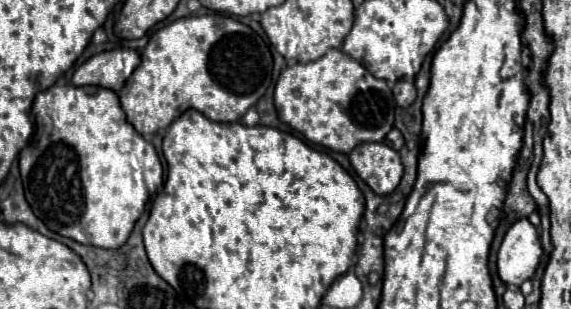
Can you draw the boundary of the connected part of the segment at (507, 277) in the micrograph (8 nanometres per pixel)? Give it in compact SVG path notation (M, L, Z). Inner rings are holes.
M528 219L516 221L510 231L506 231L502 245L498 249L498 275L508 287L520 287L530 279L540 263L542 247L538 231Z

